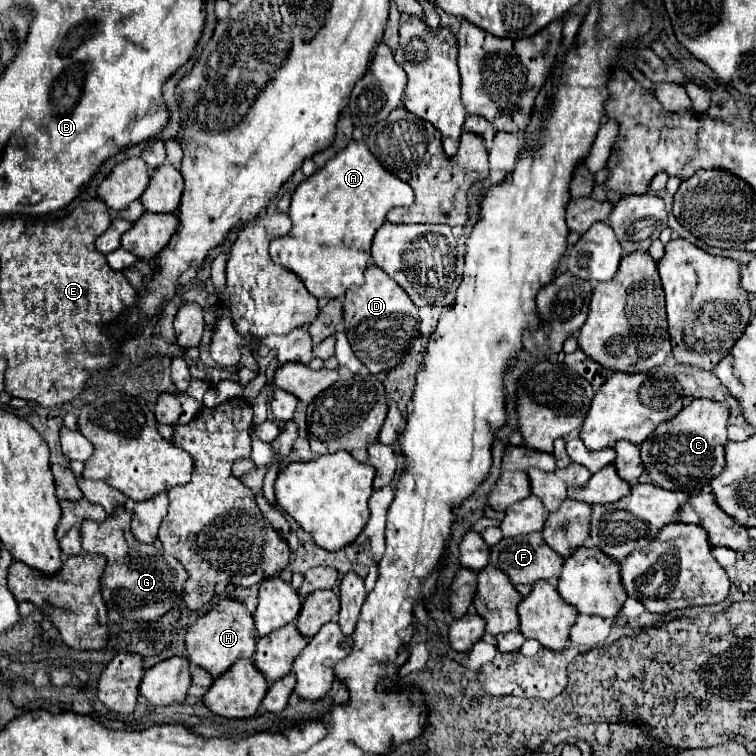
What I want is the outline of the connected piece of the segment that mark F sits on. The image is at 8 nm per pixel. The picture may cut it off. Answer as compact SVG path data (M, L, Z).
M531 533L531 535L519 535L519 537L511 537L511 539L503 539L501 543L491 547L491 559L489 563L501 571L505 571L511 579L513 585L533 585L539 579L545 581L557 581L559 579L559 571L563 569L565 559L551 551L551 547L547 547L547 543L543 543L543 535L541 533Z

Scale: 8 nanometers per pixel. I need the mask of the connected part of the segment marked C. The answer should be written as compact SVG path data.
M695 399L687 403L681 413L655 429L655 437L651 435L641 445L641 459L651 475L651 479L671 491L703 491L711 483L711 479L723 473L725 467L725 443L729 427L729 407L711 399Z

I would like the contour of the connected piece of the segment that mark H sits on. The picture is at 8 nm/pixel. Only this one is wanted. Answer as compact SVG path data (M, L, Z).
M221 597L217 605L211 607L205 615L201 615L185 635L189 661L209 671L213 677L223 675L235 659L251 659L255 653L257 643L257 631L253 623L253 613L245 607L243 601L233 597Z

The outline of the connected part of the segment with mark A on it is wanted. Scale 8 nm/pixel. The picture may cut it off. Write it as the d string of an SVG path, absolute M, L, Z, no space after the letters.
M349 141L349 145L343 151L339 151L333 159L329 159L323 169L307 177L295 189L289 207L293 229L285 237L277 239L277 243L273 245L273 257L283 267L291 269L305 283L307 291L319 301L343 297L349 287L363 283L363 271L371 261L373 235L385 223L385 215L389 213L389 209L411 203L413 189L409 187L409 183L389 173L379 163L379 159L369 153L365 141Z

